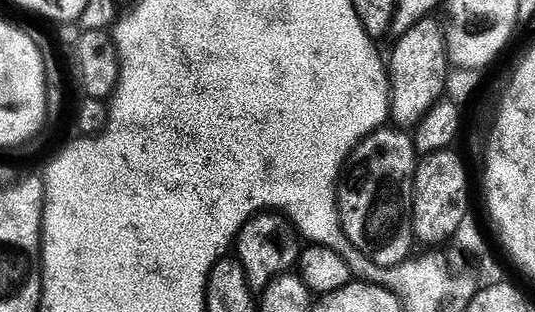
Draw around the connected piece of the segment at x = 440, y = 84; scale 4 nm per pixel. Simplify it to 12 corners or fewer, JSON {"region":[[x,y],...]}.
{"region":[[435,17],[394,40],[391,115],[414,129],[447,90]]}

